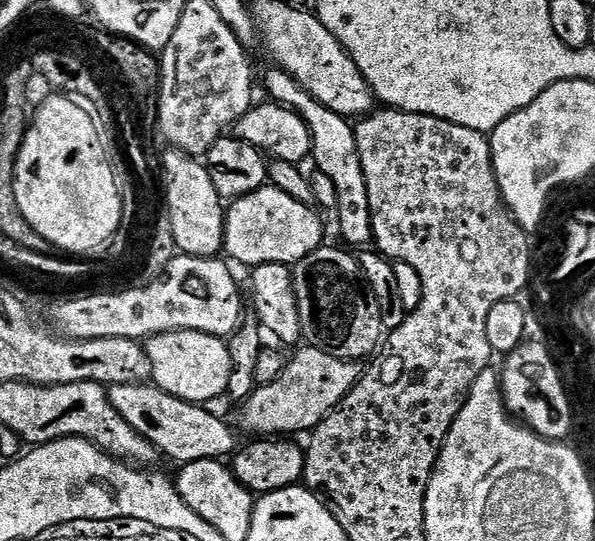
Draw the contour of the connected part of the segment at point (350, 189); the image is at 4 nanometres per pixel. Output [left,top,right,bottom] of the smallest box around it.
[264,66,373,246]

